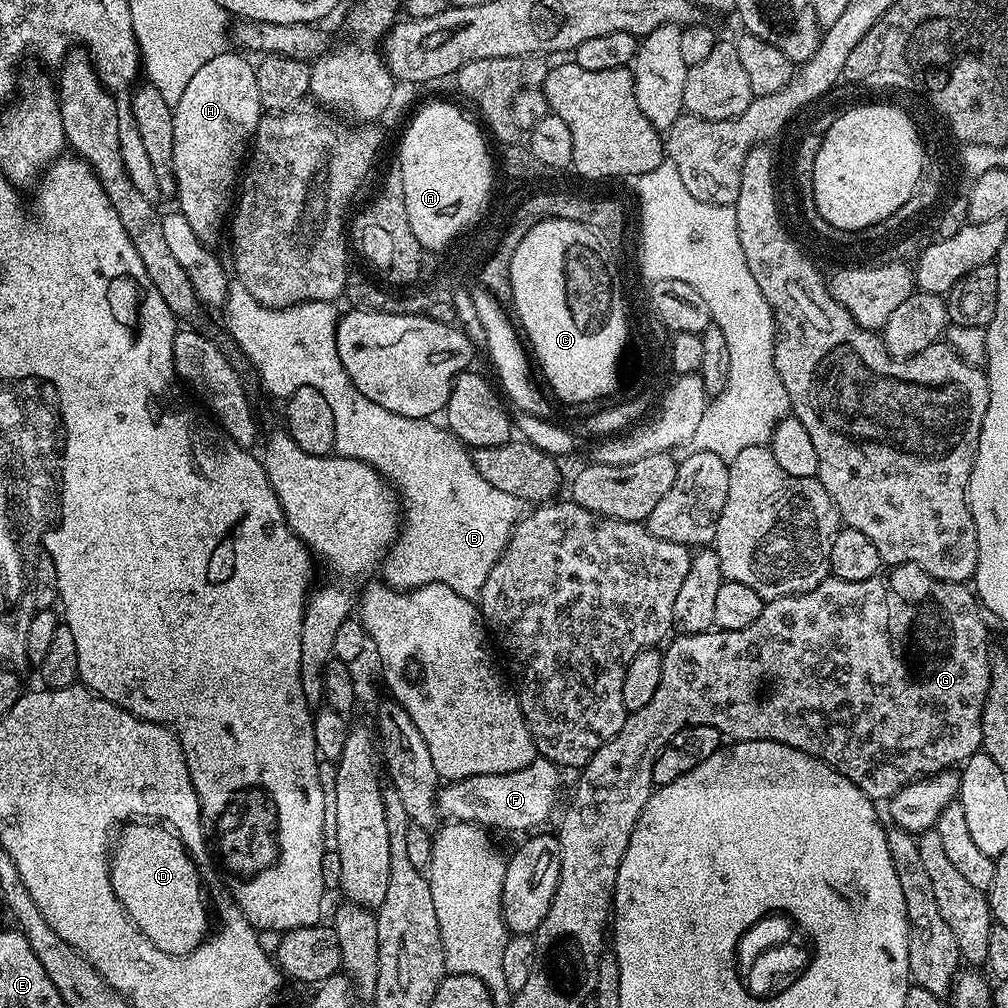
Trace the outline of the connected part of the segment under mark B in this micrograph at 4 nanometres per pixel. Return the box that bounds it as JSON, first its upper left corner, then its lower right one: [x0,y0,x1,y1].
[222,282,526,601]

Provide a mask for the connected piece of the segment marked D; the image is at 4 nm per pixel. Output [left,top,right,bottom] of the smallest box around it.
[108,822,210,956]

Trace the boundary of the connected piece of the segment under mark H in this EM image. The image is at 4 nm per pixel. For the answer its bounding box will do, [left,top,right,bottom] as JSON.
[172,50,262,242]

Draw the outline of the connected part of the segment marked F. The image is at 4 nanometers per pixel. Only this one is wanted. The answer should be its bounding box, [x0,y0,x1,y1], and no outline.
[436,758,562,834]

